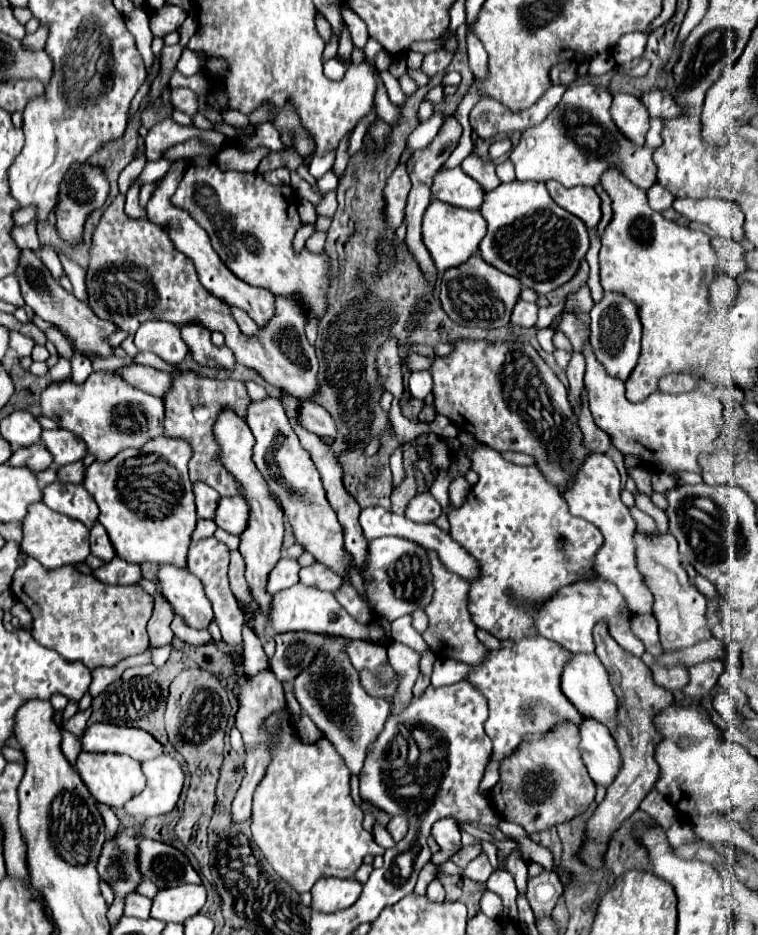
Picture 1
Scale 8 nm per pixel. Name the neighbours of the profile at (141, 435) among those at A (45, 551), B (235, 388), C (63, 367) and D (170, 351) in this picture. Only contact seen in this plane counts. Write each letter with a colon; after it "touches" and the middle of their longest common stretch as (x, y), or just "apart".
A: apart
B: touches (164, 415)
C: touches (60, 381)
D: apart

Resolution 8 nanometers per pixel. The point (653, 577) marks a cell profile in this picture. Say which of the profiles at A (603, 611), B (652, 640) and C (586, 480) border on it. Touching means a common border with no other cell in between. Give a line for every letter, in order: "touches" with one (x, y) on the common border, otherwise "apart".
A: apart
B: touches (658, 632)
C: touches (642, 575)

